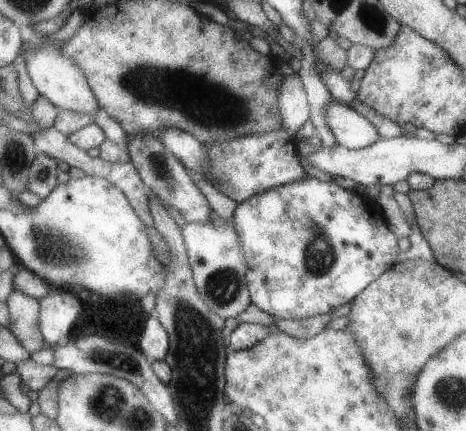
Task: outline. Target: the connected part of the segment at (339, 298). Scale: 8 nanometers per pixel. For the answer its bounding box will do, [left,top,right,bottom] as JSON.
[233,173,402,319]

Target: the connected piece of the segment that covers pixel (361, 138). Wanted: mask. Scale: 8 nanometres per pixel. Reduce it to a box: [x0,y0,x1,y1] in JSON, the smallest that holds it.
[322,98,380,149]

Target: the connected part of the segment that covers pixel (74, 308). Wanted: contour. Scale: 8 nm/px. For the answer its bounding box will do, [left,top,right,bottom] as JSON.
[40,288,80,346]

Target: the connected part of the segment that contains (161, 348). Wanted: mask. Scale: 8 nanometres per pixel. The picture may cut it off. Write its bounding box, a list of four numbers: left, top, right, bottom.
[138,317,169,361]

